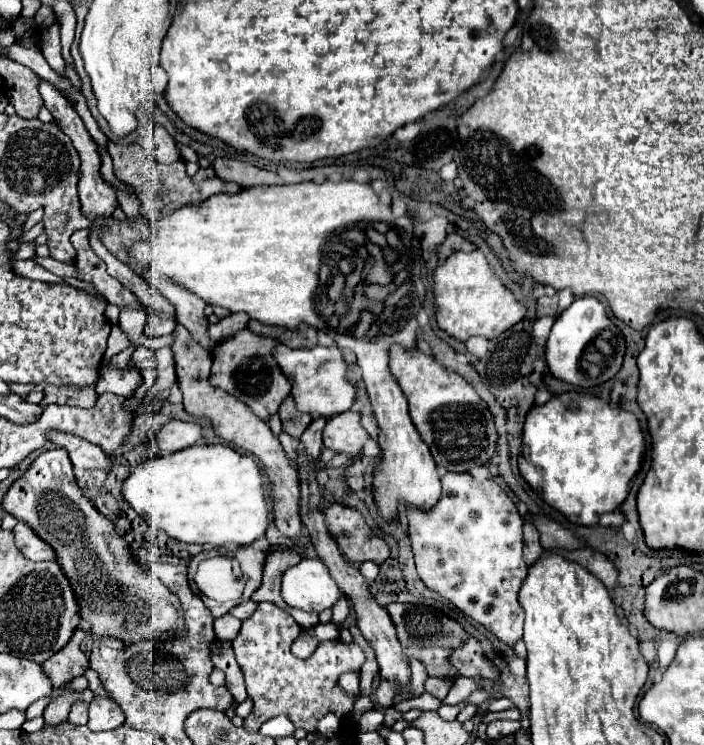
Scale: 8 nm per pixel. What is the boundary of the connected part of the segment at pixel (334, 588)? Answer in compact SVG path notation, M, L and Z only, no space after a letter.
M302 559L282 579L282 597L290 607L322 613L340 599L340 589L322 559Z

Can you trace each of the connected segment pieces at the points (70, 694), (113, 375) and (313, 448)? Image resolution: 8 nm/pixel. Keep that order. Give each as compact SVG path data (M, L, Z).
M68 683L62 685L60 689L64 689L64 693L60 693L54 701L50 701L48 707L44 709L44 721L46 721L46 725L50 725L50 727L58 727L58 725L66 723L66 721L68 721L70 707L72 707L76 701L90 703L94 698L94 694L92 694L90 689L74 691L74 689L68 689Z
M110 369L102 373L102 379L98 381L100 385L96 385L96 393L114 393L118 397L132 397L134 391L142 385L142 375L138 371L118 371L118 369Z
M316 417L308 429L304 431L304 435L300 437L300 443L304 445L304 449L308 451L308 455L312 459L318 459L320 457L320 451L322 451L322 429L326 425L326 419L324 417Z

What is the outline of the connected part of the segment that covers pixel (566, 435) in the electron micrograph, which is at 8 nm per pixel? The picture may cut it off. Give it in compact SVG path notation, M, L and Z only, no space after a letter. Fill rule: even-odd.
M568 391L550 397L544 405L534 405L526 415L522 451L518 467L522 477L532 485L534 491L540 491L544 501L566 515L572 523L578 525L596 525L600 515L612 513L628 497L628 487L636 471L640 469L642 455L646 451L644 433L640 421L634 413L624 411L622 407L610 407L610 399L586 397L586 393Z

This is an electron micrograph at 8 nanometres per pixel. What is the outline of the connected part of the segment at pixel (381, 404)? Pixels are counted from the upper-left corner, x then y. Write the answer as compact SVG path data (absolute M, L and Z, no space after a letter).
M380 337L378 341L366 341L366 351L356 353L357 363L362 371L366 391L372 401L372 413L380 427L380 447L382 465L374 469L374 491L380 515L392 521L400 515L400 505L416 505L420 509L430 509L440 499L440 477L432 461L428 445L418 435L410 415L408 401L398 387L394 375L388 367L390 357L390 337Z

